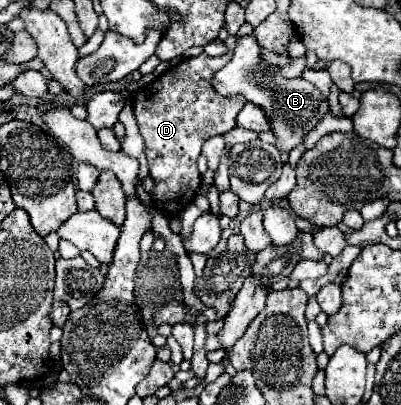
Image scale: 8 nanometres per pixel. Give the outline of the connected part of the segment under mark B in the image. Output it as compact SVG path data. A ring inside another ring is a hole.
M244 36L244 38L238 38L230 62L222 70L218 70L216 76L212 78L212 86L222 96L240 94L248 102L262 108L264 114L268 116L268 122L272 124L272 132L276 136L274 146L280 152L290 152L304 140L304 136L310 130L314 130L314 126L322 120L322 116L330 112L330 104L328 104L328 98L302 76L298 76L294 80L272 78L270 70L272 70L272 66L262 60L256 38Z

